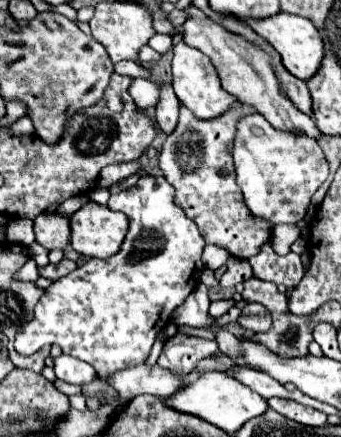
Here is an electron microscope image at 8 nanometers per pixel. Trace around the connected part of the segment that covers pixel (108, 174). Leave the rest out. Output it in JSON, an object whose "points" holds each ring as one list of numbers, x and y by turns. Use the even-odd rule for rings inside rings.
{"points":[[124,162,124,164,112,164,112,166,106,166,102,172,100,172,100,178,98,178,98,186,102,188,110,188,112,184,136,174,140,170,140,164,138,162]]}

